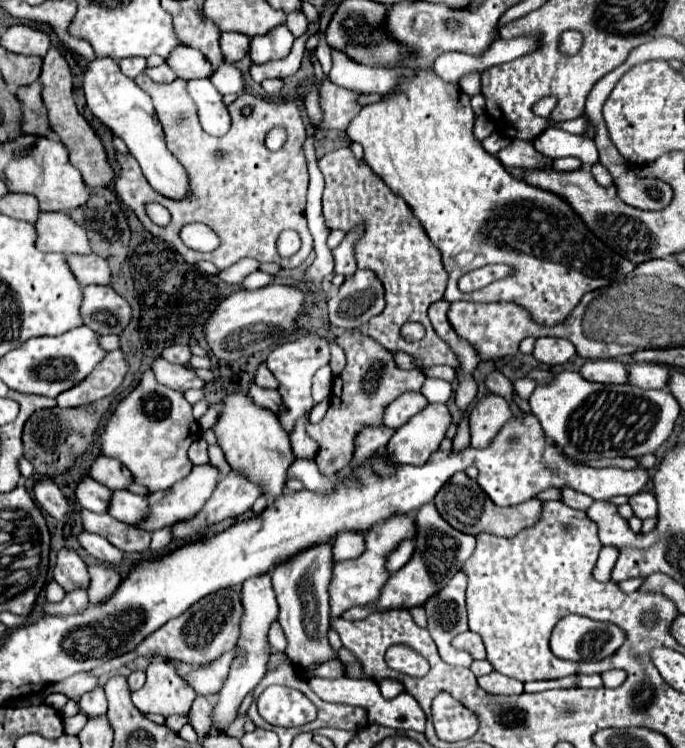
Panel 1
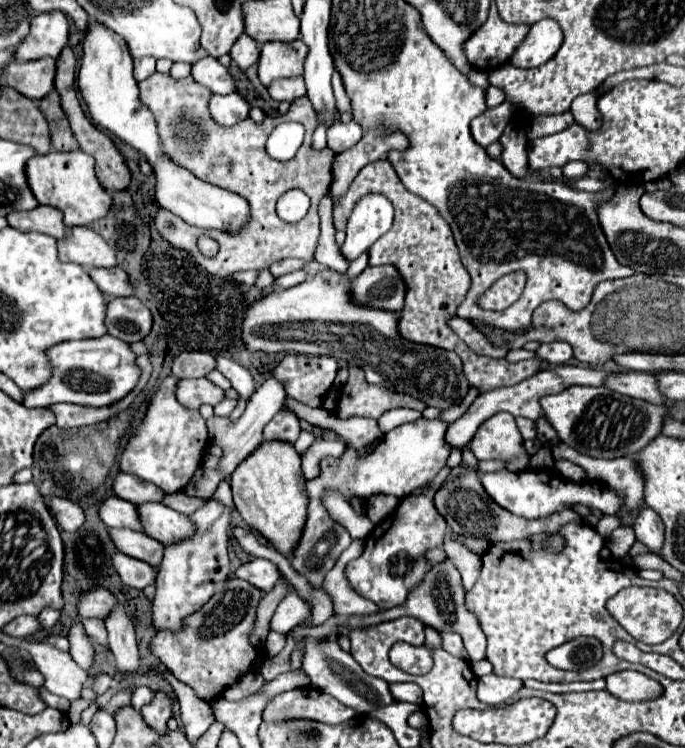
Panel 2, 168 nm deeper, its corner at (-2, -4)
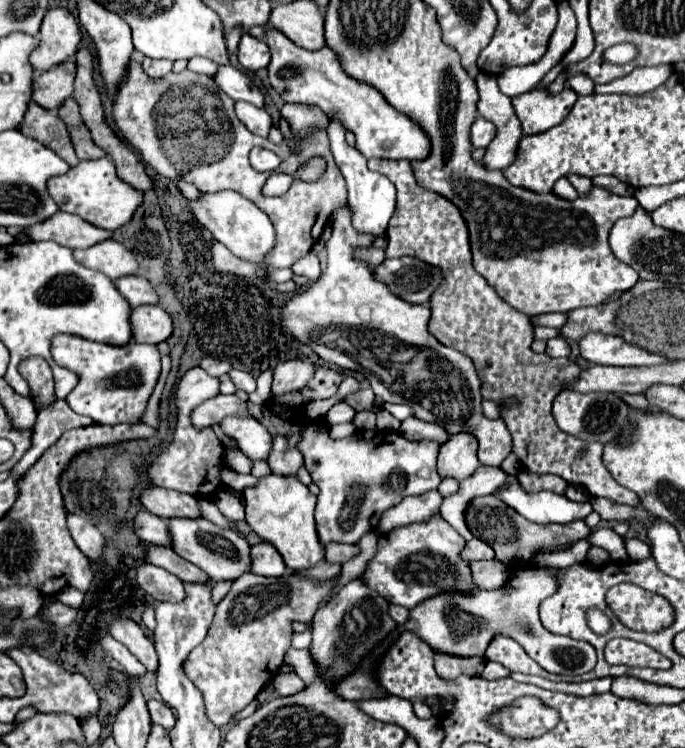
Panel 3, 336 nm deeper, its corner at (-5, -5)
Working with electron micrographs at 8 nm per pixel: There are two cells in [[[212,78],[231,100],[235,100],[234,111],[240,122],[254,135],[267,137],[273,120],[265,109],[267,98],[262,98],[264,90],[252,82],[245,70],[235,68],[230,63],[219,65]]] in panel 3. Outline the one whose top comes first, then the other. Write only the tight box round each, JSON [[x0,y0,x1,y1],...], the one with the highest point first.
[[213,65,266,107],[234,101,273,137]]

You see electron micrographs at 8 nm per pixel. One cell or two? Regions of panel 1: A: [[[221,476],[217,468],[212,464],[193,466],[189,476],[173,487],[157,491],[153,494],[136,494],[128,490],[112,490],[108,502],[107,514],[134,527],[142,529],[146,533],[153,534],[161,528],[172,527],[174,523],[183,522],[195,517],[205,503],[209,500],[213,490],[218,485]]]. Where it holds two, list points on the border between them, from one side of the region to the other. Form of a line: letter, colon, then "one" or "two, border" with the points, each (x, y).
A: two, border (147, 495), (147, 511), (138, 521), (133, 523)

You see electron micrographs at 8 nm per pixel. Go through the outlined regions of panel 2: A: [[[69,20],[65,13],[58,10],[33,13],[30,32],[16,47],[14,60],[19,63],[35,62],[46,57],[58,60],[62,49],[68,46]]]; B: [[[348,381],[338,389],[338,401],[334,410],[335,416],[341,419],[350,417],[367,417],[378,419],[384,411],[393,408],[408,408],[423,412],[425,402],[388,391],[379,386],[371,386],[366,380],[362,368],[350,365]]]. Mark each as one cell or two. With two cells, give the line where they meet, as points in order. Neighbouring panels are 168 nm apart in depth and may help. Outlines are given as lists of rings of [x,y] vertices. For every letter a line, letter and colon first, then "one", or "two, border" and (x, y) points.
A: one
B: one

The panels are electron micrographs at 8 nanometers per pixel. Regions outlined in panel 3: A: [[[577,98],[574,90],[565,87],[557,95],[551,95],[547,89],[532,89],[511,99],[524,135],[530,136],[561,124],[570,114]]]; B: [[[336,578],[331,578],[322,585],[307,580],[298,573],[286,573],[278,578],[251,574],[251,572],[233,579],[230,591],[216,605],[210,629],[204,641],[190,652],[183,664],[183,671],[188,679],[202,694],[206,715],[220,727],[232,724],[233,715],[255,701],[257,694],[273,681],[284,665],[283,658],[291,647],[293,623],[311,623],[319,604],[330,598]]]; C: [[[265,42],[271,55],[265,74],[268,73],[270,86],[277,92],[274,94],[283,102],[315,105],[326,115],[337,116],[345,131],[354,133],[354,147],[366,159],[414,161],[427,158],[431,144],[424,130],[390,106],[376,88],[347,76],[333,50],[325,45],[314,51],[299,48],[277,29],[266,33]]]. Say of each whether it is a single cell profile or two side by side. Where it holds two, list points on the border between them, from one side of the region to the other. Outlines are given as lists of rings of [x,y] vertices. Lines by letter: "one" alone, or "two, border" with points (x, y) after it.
A: one
B: one
C: one

